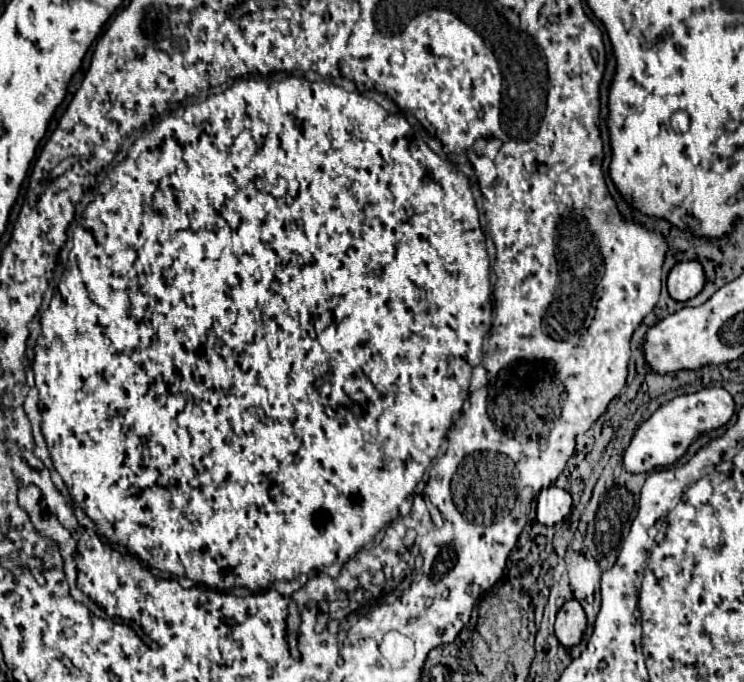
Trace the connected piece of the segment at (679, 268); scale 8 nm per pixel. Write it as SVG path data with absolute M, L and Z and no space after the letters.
M678 262L668 274L668 294L676 302L694 298L704 288L704 270L700 262Z

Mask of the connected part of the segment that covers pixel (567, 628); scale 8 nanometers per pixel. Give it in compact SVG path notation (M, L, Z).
M568 600L556 616L556 638L562 646L572 648L582 642L586 632L586 614L576 600Z

